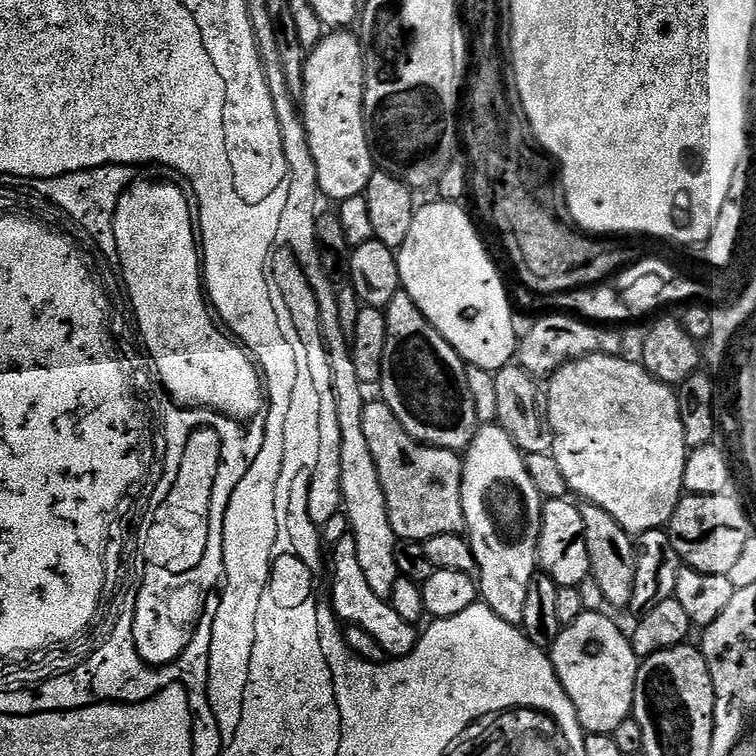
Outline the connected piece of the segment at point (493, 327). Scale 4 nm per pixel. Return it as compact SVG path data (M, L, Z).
M433 199L433 204L424 204L414 211L414 222L410 222L410 234L396 252L403 291L414 298L418 310L450 342L452 349L464 359L465 365L481 368L493 374L513 363L517 355L518 339L513 327L514 307L508 301L504 280L488 257L464 204L451 200Z

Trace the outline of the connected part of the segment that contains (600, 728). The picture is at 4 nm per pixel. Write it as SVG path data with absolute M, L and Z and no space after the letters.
M586 612L579 616L573 624L561 627L558 638L550 649L550 659L570 702L578 710L578 722L585 733L606 734L611 736L622 722L632 715L634 702L634 686L636 675L640 669L640 660L634 654L631 639L604 612Z

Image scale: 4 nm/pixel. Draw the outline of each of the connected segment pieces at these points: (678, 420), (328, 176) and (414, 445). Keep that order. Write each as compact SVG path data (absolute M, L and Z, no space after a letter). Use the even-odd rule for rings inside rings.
M584 355L580 359L570 360L556 372L547 377L546 403L548 405L548 421L552 427L551 456L558 462L558 470L562 470L562 478L566 478L569 493L577 492L581 501L598 506L610 514L630 534L649 532L655 528L664 528L670 522L681 496L685 495L684 475L688 461L689 446L682 430L682 418L678 410L676 392L669 385L656 380L644 369L643 363L635 364L622 359L621 356Z
M329 31L318 42L318 46L309 51L304 79L302 123L316 167L321 197L328 199L329 196L333 202L339 202L363 196L373 172L377 171L378 161L368 144L368 131L364 125L364 46L355 31Z
M369 399L362 410L362 434L366 436L366 446L370 448L370 454L374 460L374 466L378 472L378 478L382 484L382 494L386 498L386 510L390 526L394 530L397 541L419 541L423 542L434 538L438 534L460 534L465 531L464 515L462 514L462 470L464 469L464 461L459 455L445 448L432 448L429 444L419 444L417 440L410 434L406 434L406 430L396 423L394 418L394 410L390 410L390 406L384 403L383 399Z

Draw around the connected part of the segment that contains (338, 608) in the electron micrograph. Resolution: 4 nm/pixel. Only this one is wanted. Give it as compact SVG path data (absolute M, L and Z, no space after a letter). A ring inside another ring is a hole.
M349 532L332 546L331 552L332 564L330 560L330 584L332 580L332 598L330 597L330 605L334 611L335 617L345 625L352 624L358 626L362 630L366 630L366 632L384 648L385 655L391 659L400 659L412 653L419 640L419 631L415 625L402 622L402 618L398 617L398 614L387 604L387 601L383 597L376 595L374 590L367 584L366 574L363 573L362 566L359 565L357 540L354 539Z

